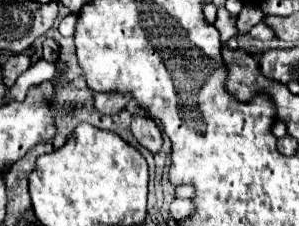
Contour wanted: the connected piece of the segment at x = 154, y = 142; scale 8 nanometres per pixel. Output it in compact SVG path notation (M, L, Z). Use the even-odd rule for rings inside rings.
M135 115L133 117L133 123L131 123L131 132L135 135L135 139L145 147L149 149L151 153L157 153L157 149L161 149L161 133L157 129L157 125L147 119L147 117L141 117L141 115Z

